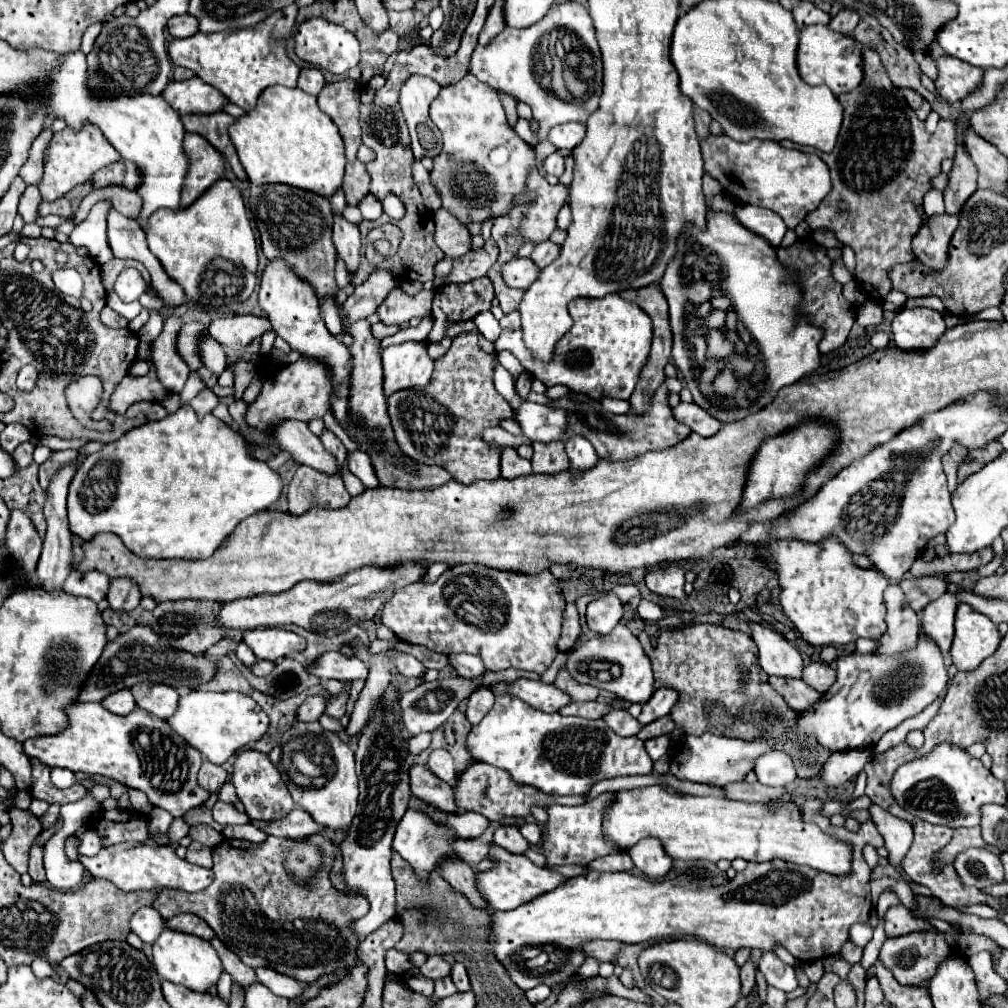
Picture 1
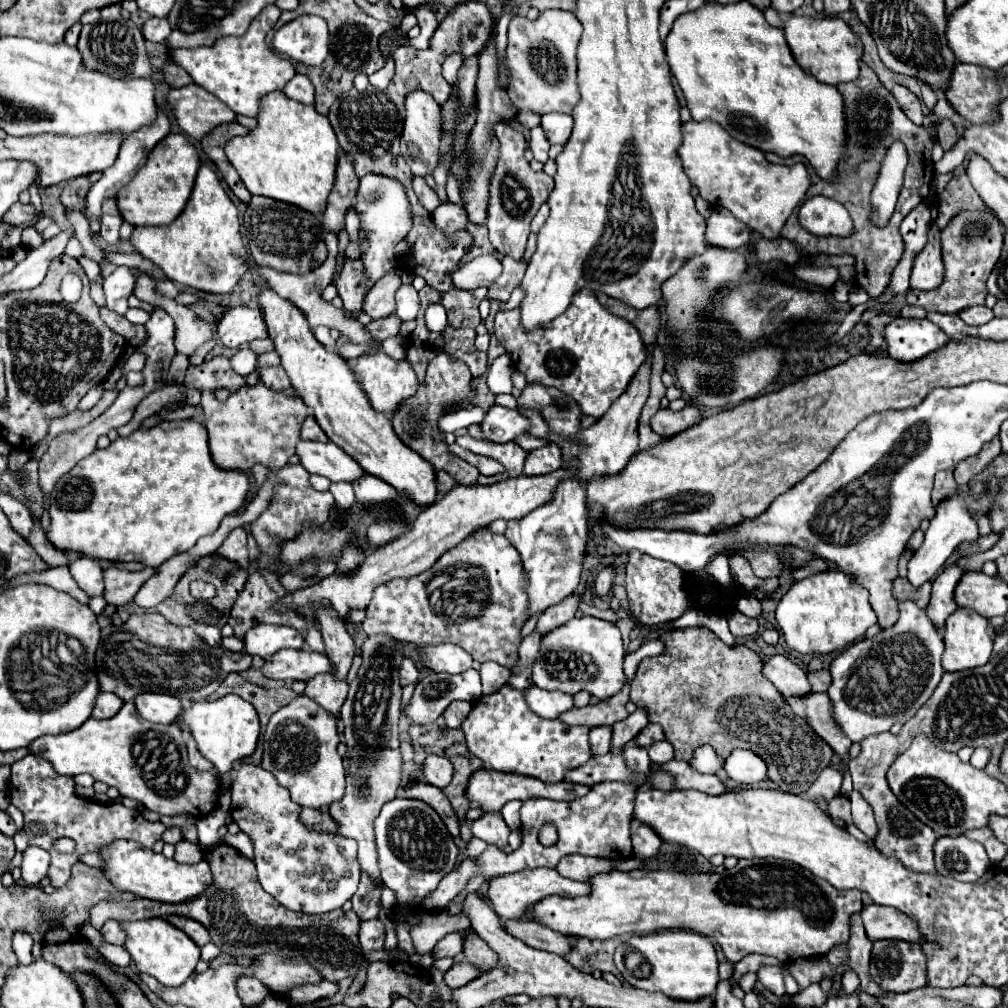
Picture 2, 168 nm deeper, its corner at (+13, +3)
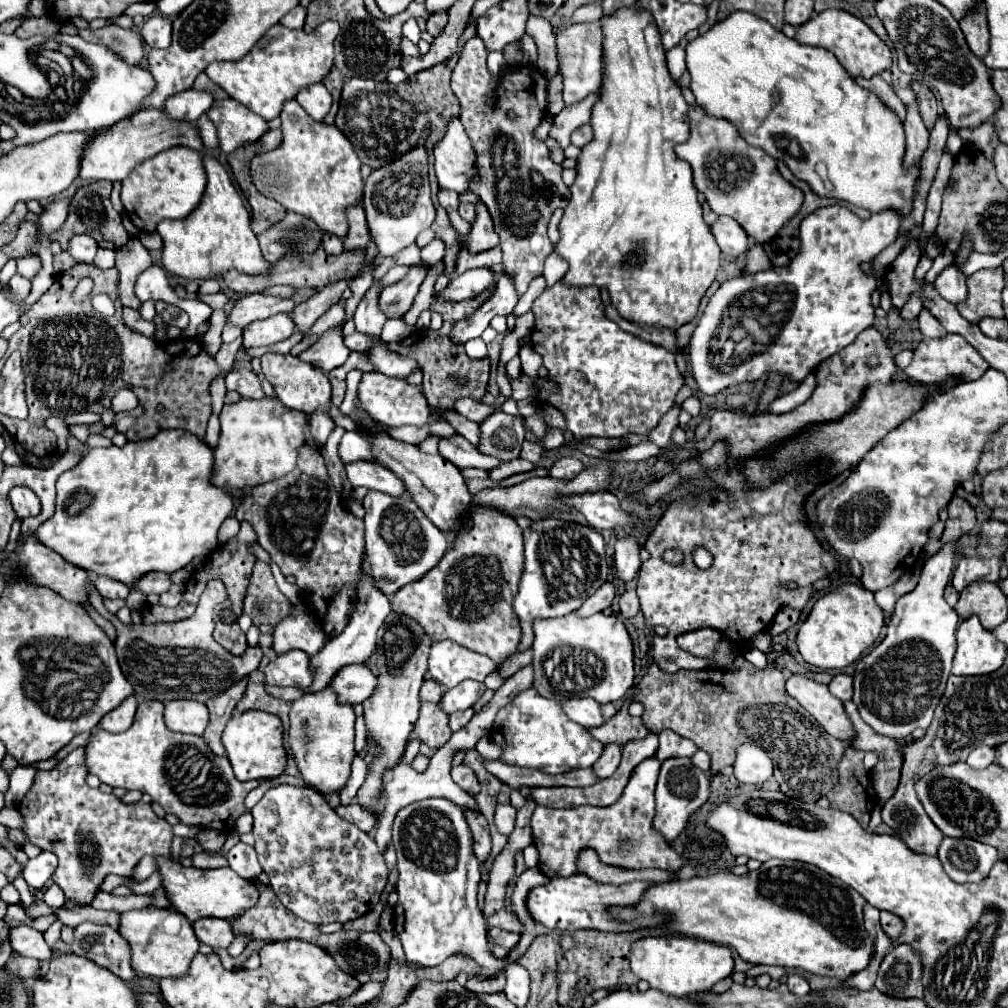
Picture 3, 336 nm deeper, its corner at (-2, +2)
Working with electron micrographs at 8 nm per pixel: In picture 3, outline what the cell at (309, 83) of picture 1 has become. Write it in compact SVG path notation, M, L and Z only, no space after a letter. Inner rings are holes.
M315 83L315 85L309 85L309 87L303 87L297 97L295 97L301 107L315 119L315 121L321 121L329 109L331 109L331 93L325 89L323 83Z

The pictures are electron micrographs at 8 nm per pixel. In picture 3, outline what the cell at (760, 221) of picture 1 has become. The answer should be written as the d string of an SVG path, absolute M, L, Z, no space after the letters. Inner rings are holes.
M723 215L711 225L711 231L725 255L739 257L749 251L749 235L735 219Z

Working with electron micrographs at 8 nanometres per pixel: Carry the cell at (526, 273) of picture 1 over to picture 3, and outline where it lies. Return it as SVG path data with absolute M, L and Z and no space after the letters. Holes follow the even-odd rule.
M487 267L469 269L463 275L457 275L449 281L449 285L439 293L445 301L461 301L461 299L473 299L485 289L489 289L495 283L495 273Z

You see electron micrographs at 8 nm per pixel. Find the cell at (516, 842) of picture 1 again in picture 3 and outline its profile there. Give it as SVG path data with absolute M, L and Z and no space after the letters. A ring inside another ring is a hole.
M497 805L497 811L495 811L495 827L499 829L499 833L503 833L505 837L509 837L515 829L515 807L513 805Z

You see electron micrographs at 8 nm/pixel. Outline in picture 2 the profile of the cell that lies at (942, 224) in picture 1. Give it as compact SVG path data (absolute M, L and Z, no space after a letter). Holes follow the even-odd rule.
M932 226L928 232L928 244L914 260L910 288L936 290L944 280L944 264L940 256L940 232Z

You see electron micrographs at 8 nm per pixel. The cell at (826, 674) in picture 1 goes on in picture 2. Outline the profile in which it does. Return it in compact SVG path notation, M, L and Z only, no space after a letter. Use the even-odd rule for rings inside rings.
M828 670L812 672L812 674L808 674L808 680L810 680L814 692L826 692L830 688L830 684L832 684L832 676L830 676Z

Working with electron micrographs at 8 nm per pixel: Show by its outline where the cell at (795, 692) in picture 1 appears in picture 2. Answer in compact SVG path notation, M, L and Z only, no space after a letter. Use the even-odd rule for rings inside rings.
M812 692L810 696L788 698L788 704L792 706L794 714L804 718L816 730L816 734L830 744L830 748L836 752L836 756L842 762L850 760L848 748L852 746L852 742L844 736L844 732L840 732L840 728L836 728L836 722L832 716L832 702L828 694Z

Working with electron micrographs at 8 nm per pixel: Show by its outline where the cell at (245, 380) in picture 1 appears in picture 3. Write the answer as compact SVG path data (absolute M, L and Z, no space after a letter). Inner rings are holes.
M243 367L227 373L227 389L237 391L241 397L249 397L249 399L263 397L263 389L257 375L251 369L243 369Z

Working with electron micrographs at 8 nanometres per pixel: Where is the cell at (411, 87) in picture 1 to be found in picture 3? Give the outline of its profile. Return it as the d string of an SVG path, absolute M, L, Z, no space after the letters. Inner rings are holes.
M457 117L447 123L445 135L433 147L435 175L439 187L455 193L467 191L467 181L473 175L473 149L467 141L467 133Z

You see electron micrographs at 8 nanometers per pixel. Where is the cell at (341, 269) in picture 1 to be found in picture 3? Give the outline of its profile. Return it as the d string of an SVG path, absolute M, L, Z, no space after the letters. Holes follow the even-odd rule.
M327 233L323 237L323 247L329 255L341 255L343 253L343 241L337 235L331 235L331 233Z

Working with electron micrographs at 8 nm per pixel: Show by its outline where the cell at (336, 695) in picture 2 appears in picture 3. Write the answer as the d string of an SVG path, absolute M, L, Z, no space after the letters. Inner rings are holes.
M345 665L335 673L329 689L341 705L363 703L375 689L375 675L365 665Z

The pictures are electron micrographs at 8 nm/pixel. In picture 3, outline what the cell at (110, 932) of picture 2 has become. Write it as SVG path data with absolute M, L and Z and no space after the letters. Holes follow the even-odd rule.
M81 923L75 929L75 941L71 943L75 955L95 961L99 967L109 969L125 981L137 981L137 975L131 967L131 947L127 939L105 925Z

